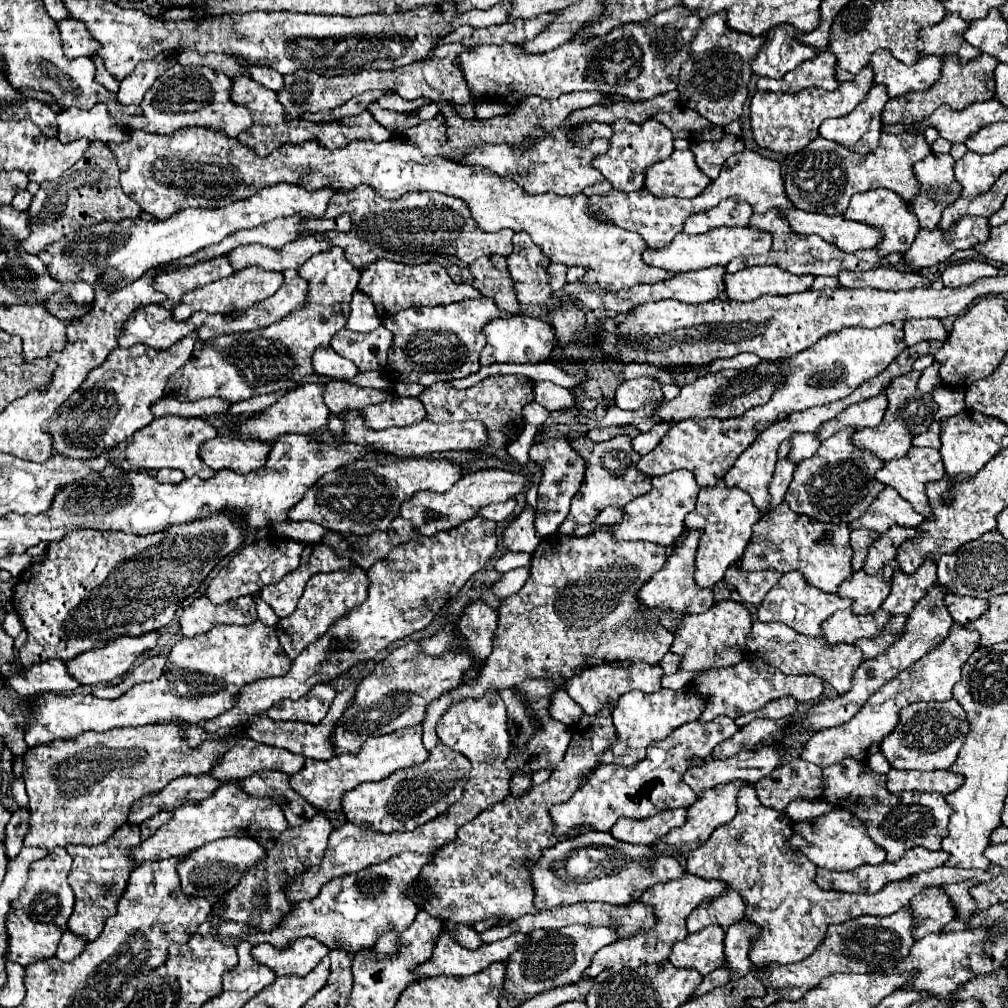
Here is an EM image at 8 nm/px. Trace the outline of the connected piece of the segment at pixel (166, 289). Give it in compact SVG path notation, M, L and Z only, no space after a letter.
M224 256L204 260L194 266L176 266L176 268L170 266L166 270L162 270L160 274L156 274L154 288L158 292L166 294L166 300L160 302L160 306L164 306L166 310L172 310L178 304L178 300L182 298L182 292L216 282L224 276L230 276L232 272L234 270L230 268L230 264Z

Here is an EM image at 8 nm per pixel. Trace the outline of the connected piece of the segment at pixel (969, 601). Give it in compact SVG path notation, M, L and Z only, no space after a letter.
M946 594L944 604L946 604L948 612L952 614L954 622L958 622L958 624L974 622L978 616L982 616L982 612L986 612L986 602L978 600L978 598Z

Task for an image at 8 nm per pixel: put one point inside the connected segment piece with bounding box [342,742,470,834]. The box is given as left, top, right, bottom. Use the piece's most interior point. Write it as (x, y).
(408, 798)

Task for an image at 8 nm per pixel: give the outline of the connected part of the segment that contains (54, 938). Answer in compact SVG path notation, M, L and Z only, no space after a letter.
M54 848L48 852L46 858L30 864L28 880L20 896L12 902L12 908L6 916L8 960L26 966L32 964L32 960L46 960L54 956L58 940L66 930L66 920L70 918L74 906L74 892L68 882L70 866L72 866L70 854L64 848Z

